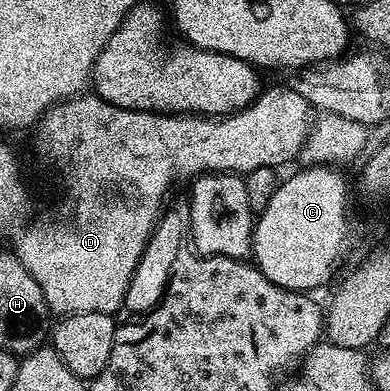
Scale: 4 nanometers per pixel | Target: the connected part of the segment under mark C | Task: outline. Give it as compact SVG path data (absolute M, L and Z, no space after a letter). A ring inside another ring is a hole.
M306 165L304 169L309 173L309 178L301 178L296 172L290 173L291 186L282 181L280 185L285 189L285 194L277 190L277 202L267 204L265 211L269 213L269 218L258 217L255 222L261 229L261 250L253 252L251 256L261 256L255 263L258 270L269 266L269 274L277 274L273 282L276 286L284 282L314 282L317 286L317 274L325 274L325 266L334 271L338 269L339 263L333 258L333 250L344 251L347 246L341 239L341 222L347 217L344 180L336 174L338 171L332 165Z

